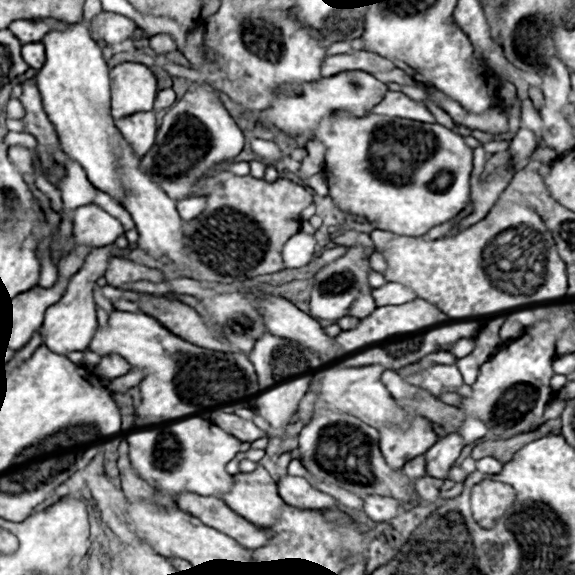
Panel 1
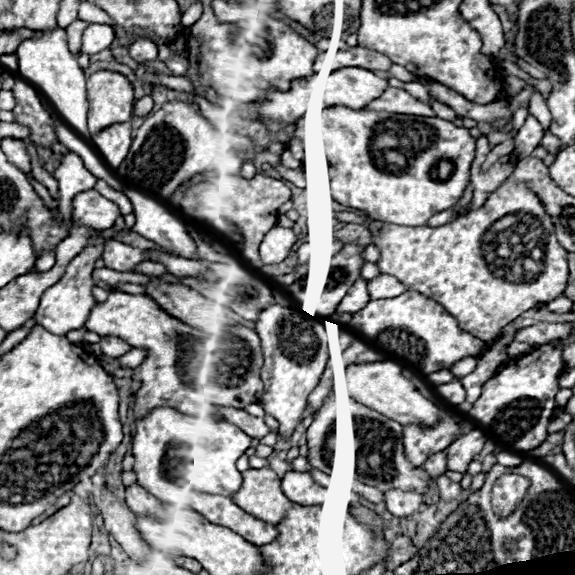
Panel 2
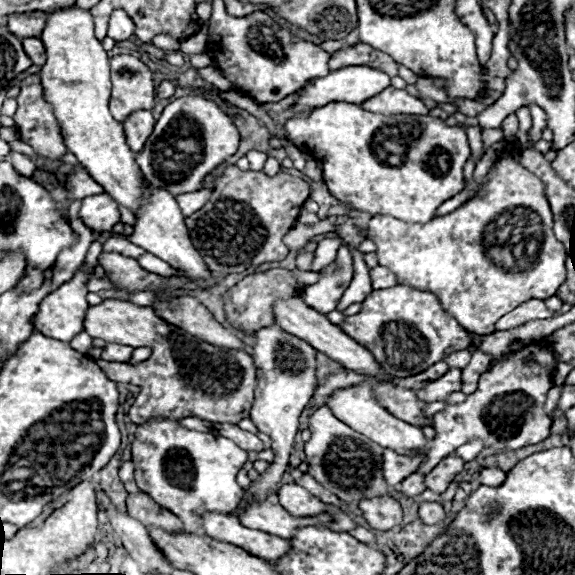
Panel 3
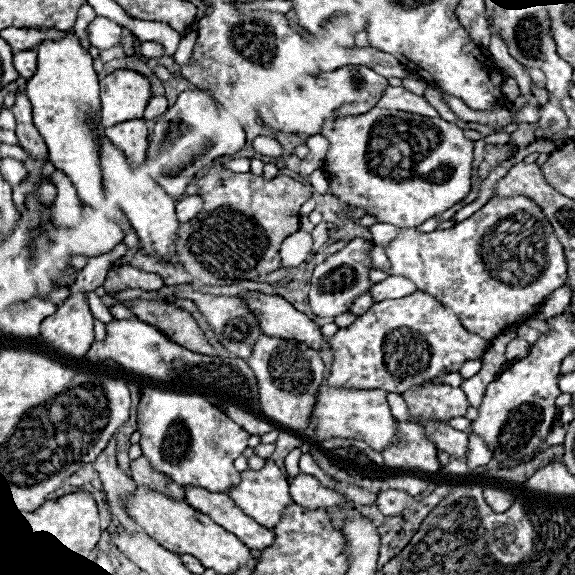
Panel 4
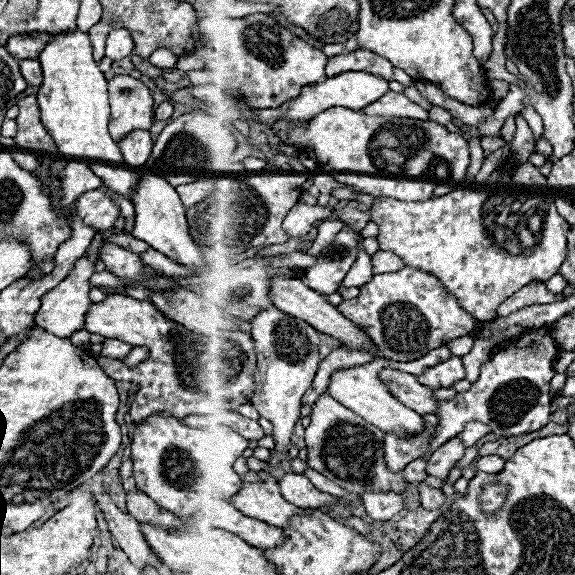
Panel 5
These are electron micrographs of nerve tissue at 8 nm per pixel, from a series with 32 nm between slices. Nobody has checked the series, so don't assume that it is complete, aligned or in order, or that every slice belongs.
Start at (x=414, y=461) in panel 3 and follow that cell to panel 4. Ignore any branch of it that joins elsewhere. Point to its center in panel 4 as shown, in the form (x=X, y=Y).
(x=416, y=460)

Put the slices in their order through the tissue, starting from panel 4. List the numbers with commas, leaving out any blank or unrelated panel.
4, 1, 2, 5, 3

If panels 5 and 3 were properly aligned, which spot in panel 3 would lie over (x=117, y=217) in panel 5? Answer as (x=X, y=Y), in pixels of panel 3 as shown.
(x=116, y=222)

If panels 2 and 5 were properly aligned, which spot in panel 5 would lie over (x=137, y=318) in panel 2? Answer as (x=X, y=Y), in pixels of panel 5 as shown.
(x=136, y=321)

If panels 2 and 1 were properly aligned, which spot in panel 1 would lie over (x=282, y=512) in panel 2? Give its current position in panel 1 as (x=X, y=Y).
(x=278, y=514)

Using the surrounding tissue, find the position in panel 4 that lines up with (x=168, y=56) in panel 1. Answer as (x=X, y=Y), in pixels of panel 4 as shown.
(x=160, y=63)

